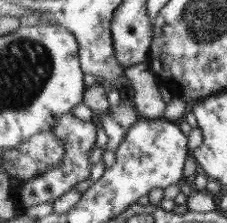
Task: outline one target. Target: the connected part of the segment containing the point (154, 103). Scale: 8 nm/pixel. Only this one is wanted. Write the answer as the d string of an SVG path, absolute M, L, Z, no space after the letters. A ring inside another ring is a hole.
M144 61L124 71L124 75L130 81L135 110L140 118L146 120L163 119L167 104L160 95L159 83L155 81L155 75L150 71L150 63Z

